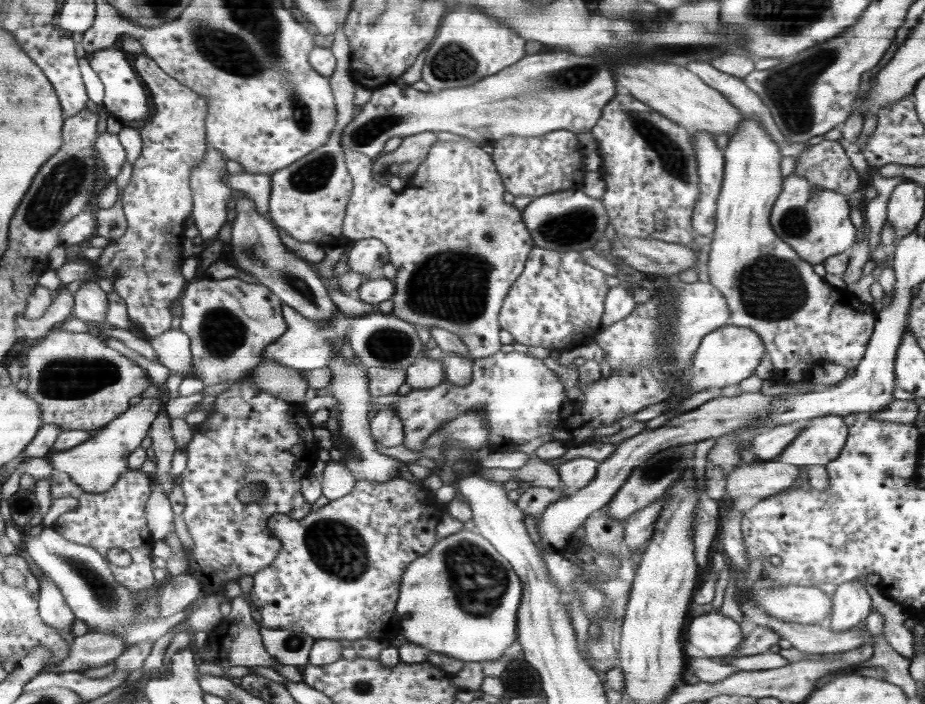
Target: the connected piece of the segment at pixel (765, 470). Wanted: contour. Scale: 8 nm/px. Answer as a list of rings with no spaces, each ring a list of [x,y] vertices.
[[[741,462],[726,474],[726,494],[736,500],[744,495],[759,499],[772,497],[797,485],[800,467],[782,462]]]

